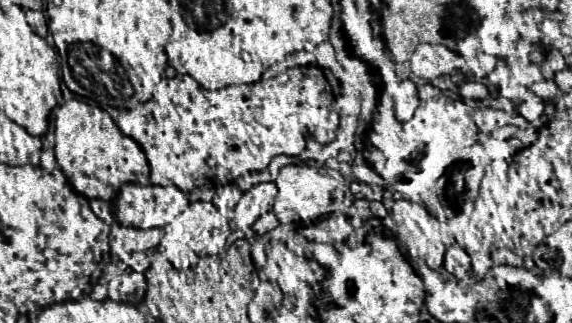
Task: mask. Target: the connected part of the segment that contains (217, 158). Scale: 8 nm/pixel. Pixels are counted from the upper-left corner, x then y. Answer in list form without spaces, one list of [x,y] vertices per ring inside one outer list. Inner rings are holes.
[[[327,33],[327,39],[325,39],[323,43],[319,43],[313,50],[317,50],[317,59],[315,63],[287,69],[287,71],[283,71],[283,73],[277,73],[275,77],[261,79],[261,81],[251,83],[251,85],[229,85],[229,87],[221,87],[221,89],[217,89],[217,91],[209,91],[209,89],[203,89],[203,85],[199,85],[193,77],[187,77],[187,75],[177,75],[177,77],[173,77],[173,79],[167,79],[167,77],[165,77],[165,79],[159,81],[159,85],[155,85],[151,101],[137,103],[135,107],[131,107],[131,109],[127,109],[127,111],[119,111],[115,123],[119,125],[119,129],[121,129],[127,137],[133,137],[133,141],[135,141],[135,143],[145,151],[145,155],[147,155],[149,169],[151,169],[151,173],[149,173],[149,183],[151,183],[151,185],[175,185],[179,191],[189,193],[189,191],[193,191],[193,187],[201,187],[201,185],[205,185],[205,183],[225,185],[227,181],[231,181],[231,179],[235,179],[235,177],[241,177],[241,175],[247,173],[247,171],[265,169],[273,155],[297,157],[297,155],[305,149],[305,135],[307,135],[307,133],[309,133],[311,137],[315,137],[319,143],[329,143],[329,131],[335,131],[335,129],[339,127],[339,99],[343,97],[343,87],[345,85],[350,85],[350,87],[353,88],[353,97],[359,99],[359,115],[361,115],[361,95],[359,95],[359,91],[349,83],[347,73],[345,73],[343,67],[339,65],[337,53],[335,53],[335,49],[329,41],[329,33]]]

